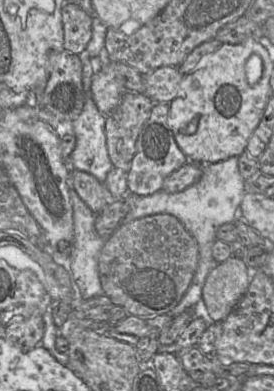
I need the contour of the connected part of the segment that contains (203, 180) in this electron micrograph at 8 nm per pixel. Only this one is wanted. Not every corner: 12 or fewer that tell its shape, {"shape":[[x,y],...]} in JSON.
{"shape":[[238,157],[204,165],[181,192],[128,194],[125,221],[167,213],[197,241],[197,269],[172,319],[202,298],[220,226],[241,219]]}

